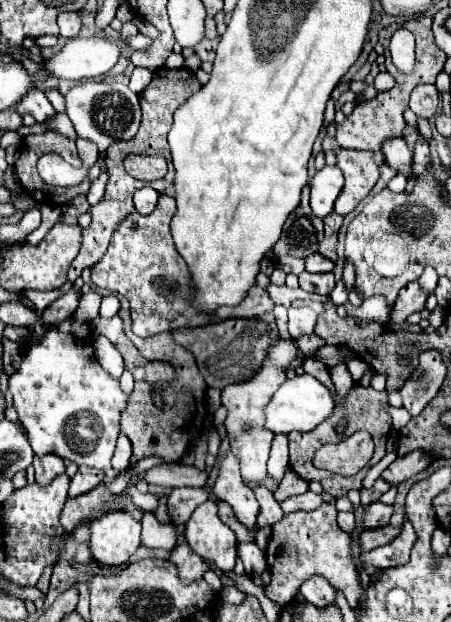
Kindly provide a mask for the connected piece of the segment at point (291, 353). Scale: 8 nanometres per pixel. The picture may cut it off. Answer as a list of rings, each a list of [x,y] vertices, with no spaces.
[[[281,339],[269,347],[267,361],[261,365],[259,373],[251,377],[251,381],[243,381],[239,385],[227,385],[221,391],[221,401],[227,409],[225,429],[229,433],[231,451],[239,457],[241,475],[245,483],[261,483],[267,475],[265,463],[269,459],[269,449],[273,441],[273,433],[269,429],[263,429],[263,407],[267,407],[267,401],[271,401],[273,393],[279,389],[281,381],[287,379],[287,369],[297,359],[297,343],[295,339]]]

